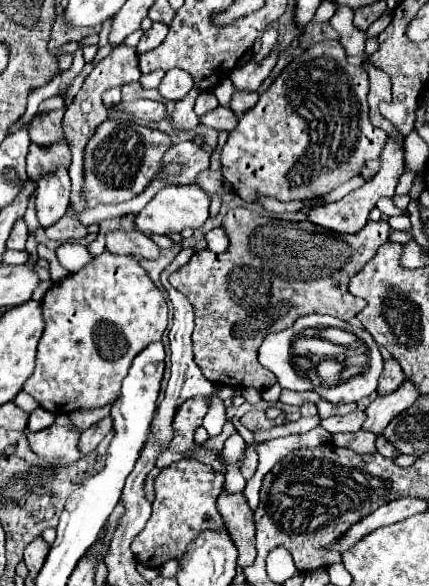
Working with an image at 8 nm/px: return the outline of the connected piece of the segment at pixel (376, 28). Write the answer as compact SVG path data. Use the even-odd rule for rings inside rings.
M388 12L384 13L378 20L367 29L367 37L372 38L378 36L390 24L392 16Z

